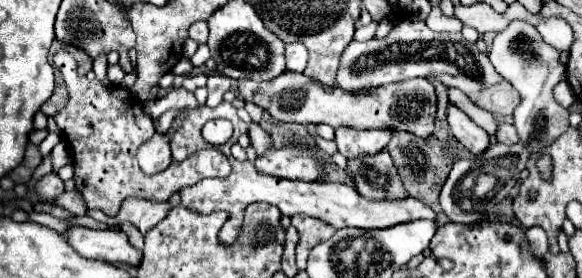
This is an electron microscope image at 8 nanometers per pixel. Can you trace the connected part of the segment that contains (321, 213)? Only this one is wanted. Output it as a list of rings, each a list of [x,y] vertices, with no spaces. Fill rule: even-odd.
[[[225,143],[225,155],[227,159],[231,161],[233,165],[233,171],[231,175],[225,179],[203,179],[187,189],[181,189],[179,195],[181,195],[181,205],[185,209],[191,209],[191,211],[209,214],[214,211],[227,211],[231,213],[231,219],[229,223],[219,231],[219,239],[223,241],[223,245],[233,245],[241,233],[241,225],[243,225],[243,215],[245,215],[245,207],[249,203],[255,203],[255,201],[265,201],[265,203],[271,203],[275,207],[279,207],[279,211],[283,215],[297,215],[297,213],[305,213],[309,217],[317,217],[329,225],[333,225],[335,229],[343,229],[343,227],[361,227],[361,229],[385,229],[385,227],[391,227],[391,225],[397,225],[397,223],[403,223],[403,221],[413,221],[413,219],[435,219],[435,213],[423,205],[419,199],[413,199],[413,197],[405,197],[403,201],[391,201],[391,199],[367,199],[363,195],[357,193],[357,189],[353,185],[345,185],[345,183],[329,183],[329,181],[289,181],[289,179],[277,179],[277,177],[271,177],[271,175],[261,175],[257,173],[257,169],[253,167],[253,163],[239,163],[239,161],[233,161],[231,157],[231,151],[229,151],[231,143]]]

